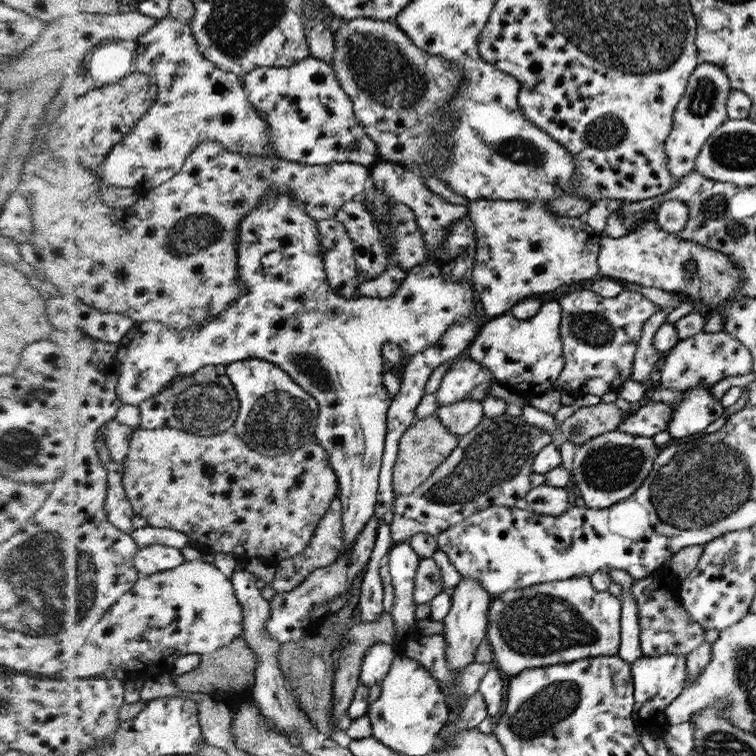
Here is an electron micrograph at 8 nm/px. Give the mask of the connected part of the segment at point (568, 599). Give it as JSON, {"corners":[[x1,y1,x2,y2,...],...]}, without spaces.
{"corners":[[584,575,535,587,511,589,494,596,486,640,493,648,493,666,511,677,539,667,575,663,597,656,616,656,621,643,621,600,607,591,597,592,590,577]]}

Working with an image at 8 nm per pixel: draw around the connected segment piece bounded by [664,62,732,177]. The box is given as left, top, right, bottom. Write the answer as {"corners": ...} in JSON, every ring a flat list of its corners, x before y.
{"corners":[[703,62,702,68,689,77,689,87,686,88,686,100,678,104,673,130,670,131,664,146,668,153,668,165,678,177,689,175,695,170,697,156,710,135,722,127,729,119,728,100,732,94,732,82,728,74,718,65]]}

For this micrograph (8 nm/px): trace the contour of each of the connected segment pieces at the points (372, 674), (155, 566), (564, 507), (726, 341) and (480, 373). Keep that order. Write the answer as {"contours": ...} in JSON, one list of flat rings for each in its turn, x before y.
{"contours":[[[387,643,373,644,362,656,359,681,362,685,370,687,381,684,389,675,397,650]],[[165,545,141,547,140,553,134,559,134,568,142,575,156,575,171,569,176,569,186,563,181,548]],[[541,484,533,487,525,496,528,508,546,516,560,516,568,510,568,491,553,485]],[[700,332,695,336,679,340,678,344,663,354,661,364,659,365,661,375,661,388,678,390,697,387,712,388,722,379,728,379,729,376,740,376,753,370,753,355,746,345,733,336,733,334,721,332]],[[463,356,450,365,434,394,440,406,467,398,482,401,490,395,494,382,495,376,489,368]]]}

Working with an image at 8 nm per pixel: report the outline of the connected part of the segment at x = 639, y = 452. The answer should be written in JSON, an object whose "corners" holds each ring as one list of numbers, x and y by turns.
{"corners":[[618,430,578,445,572,464,572,482,578,486,579,504,593,509,605,509,632,496,649,475,660,451,653,437,634,436]]}

